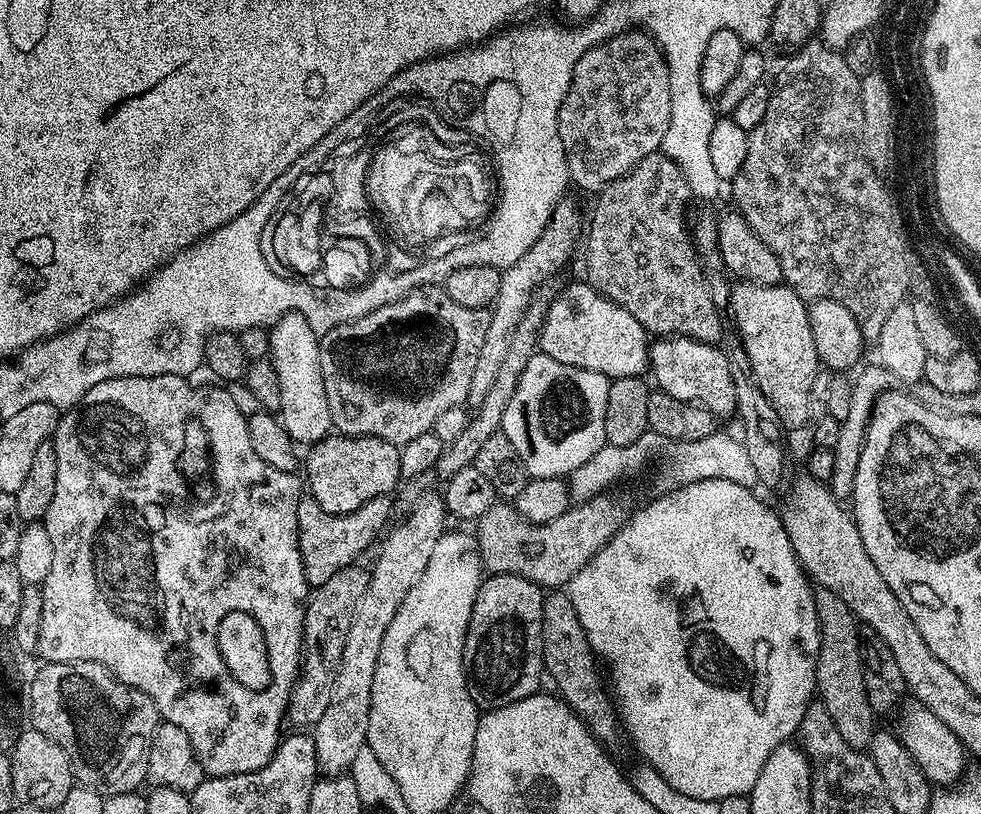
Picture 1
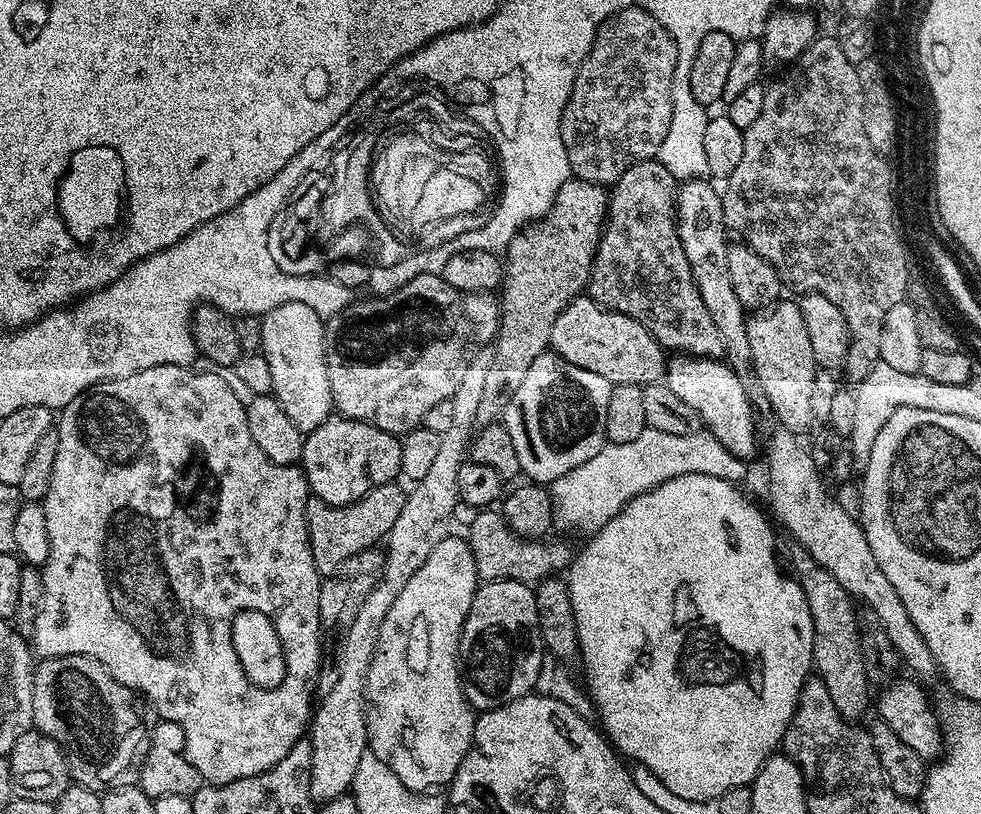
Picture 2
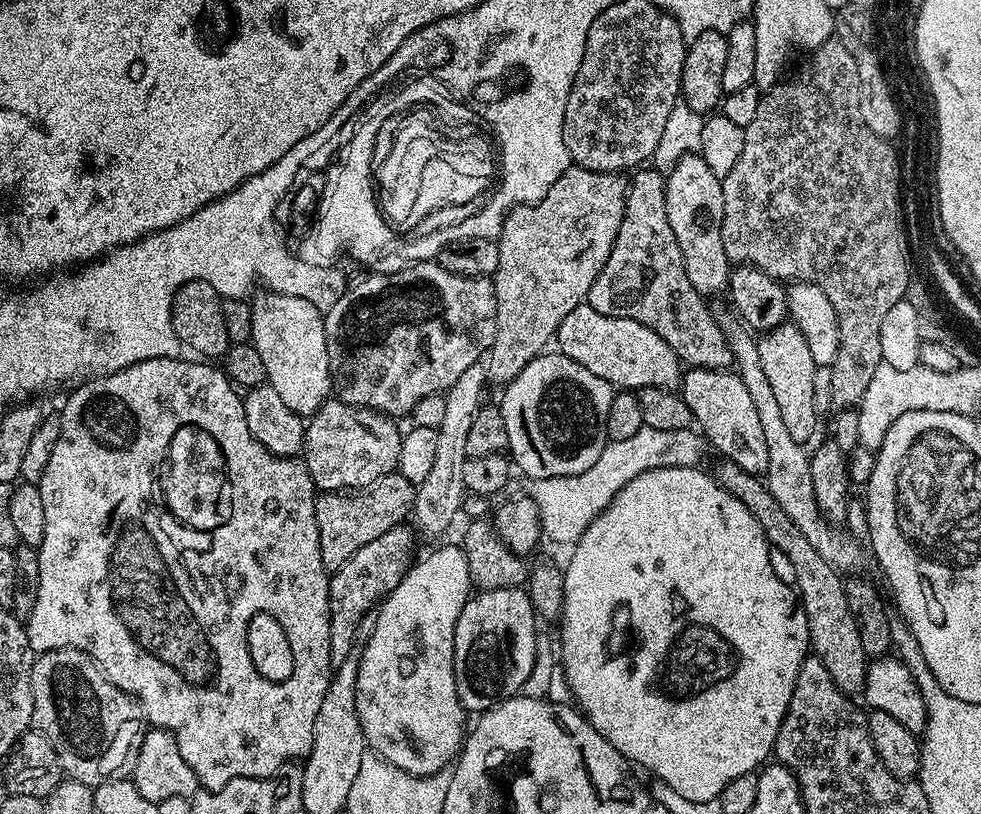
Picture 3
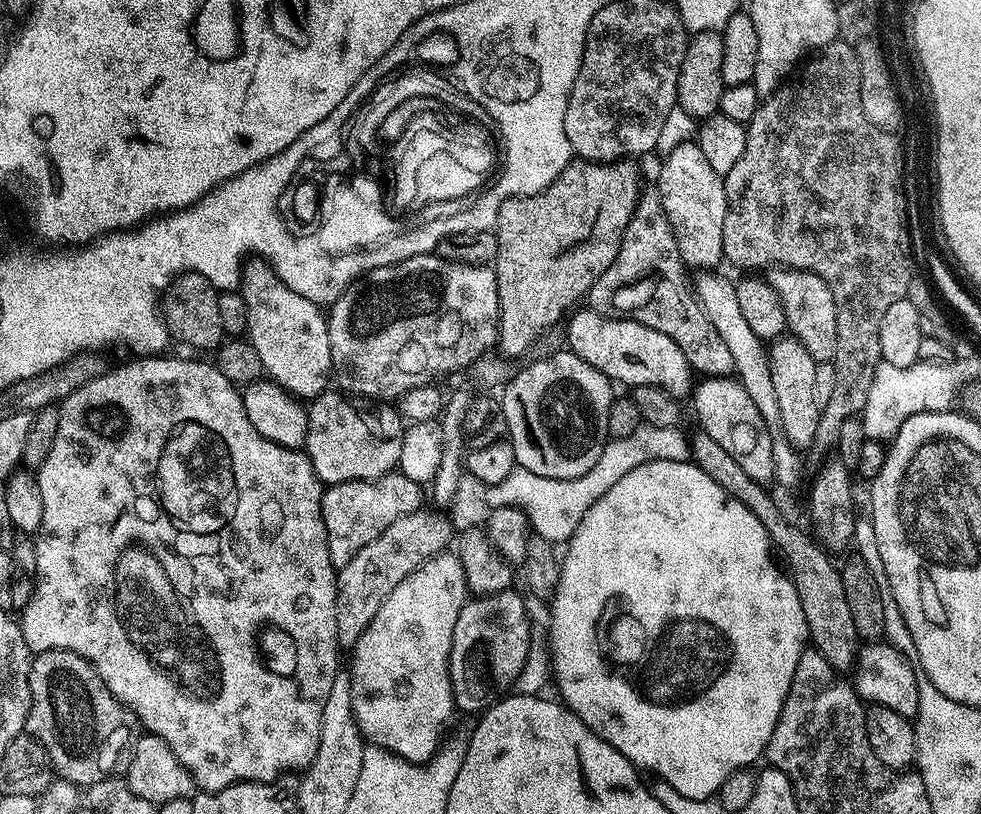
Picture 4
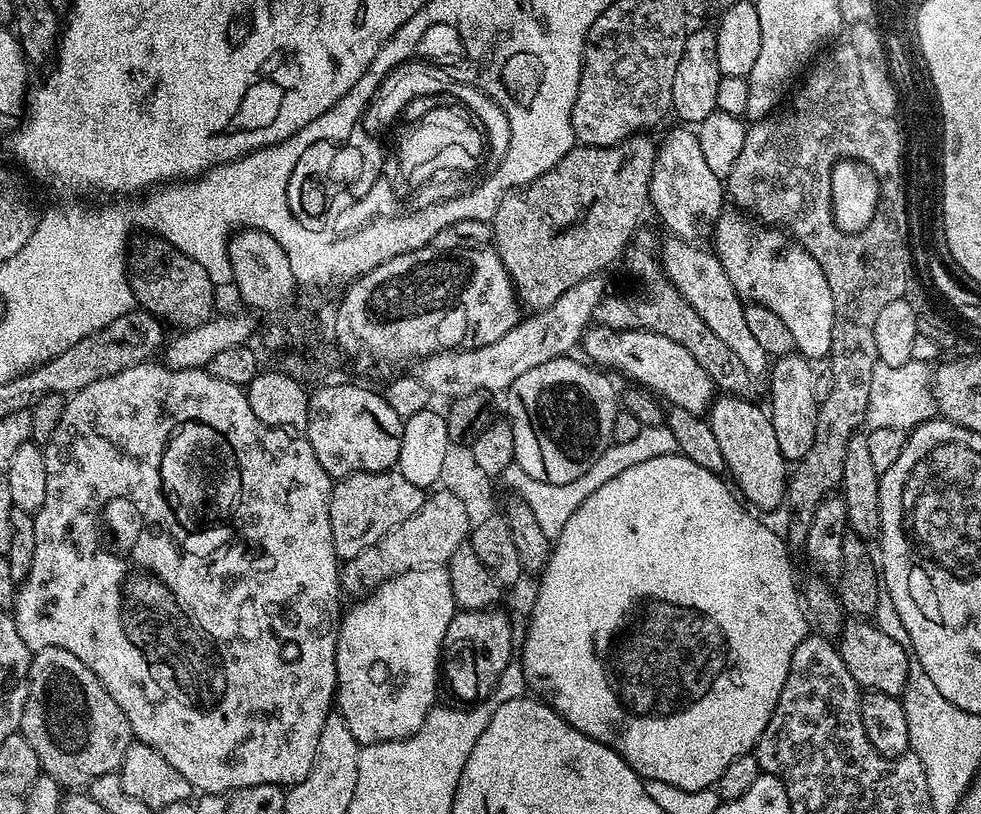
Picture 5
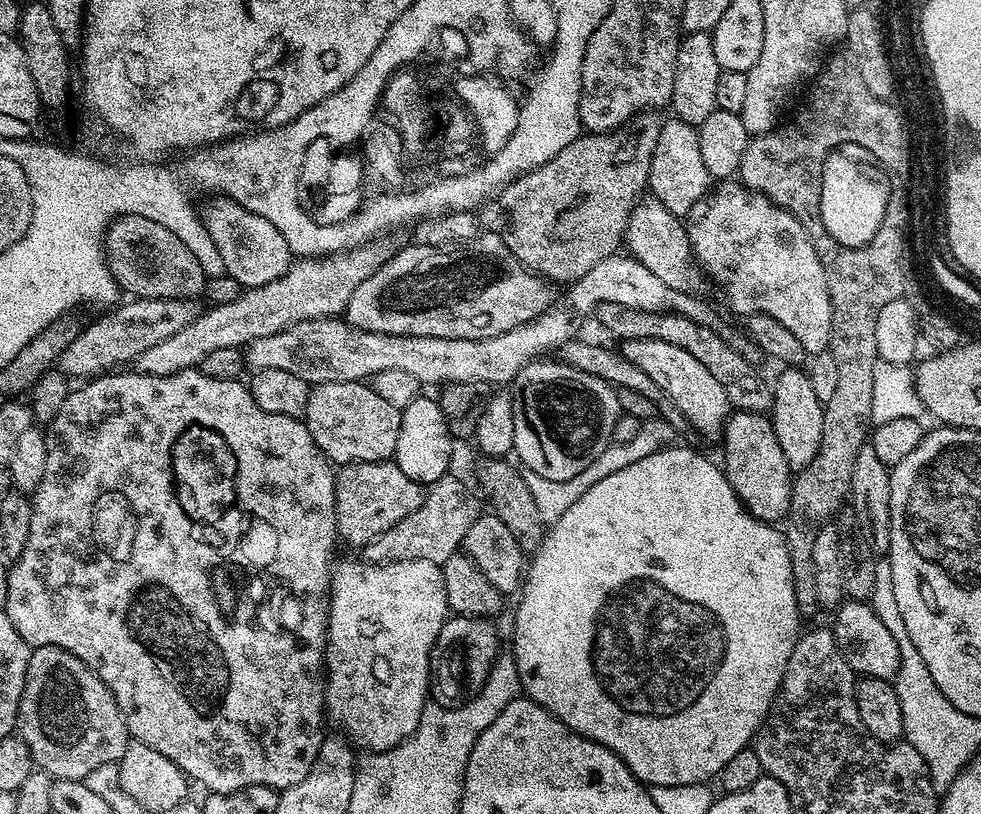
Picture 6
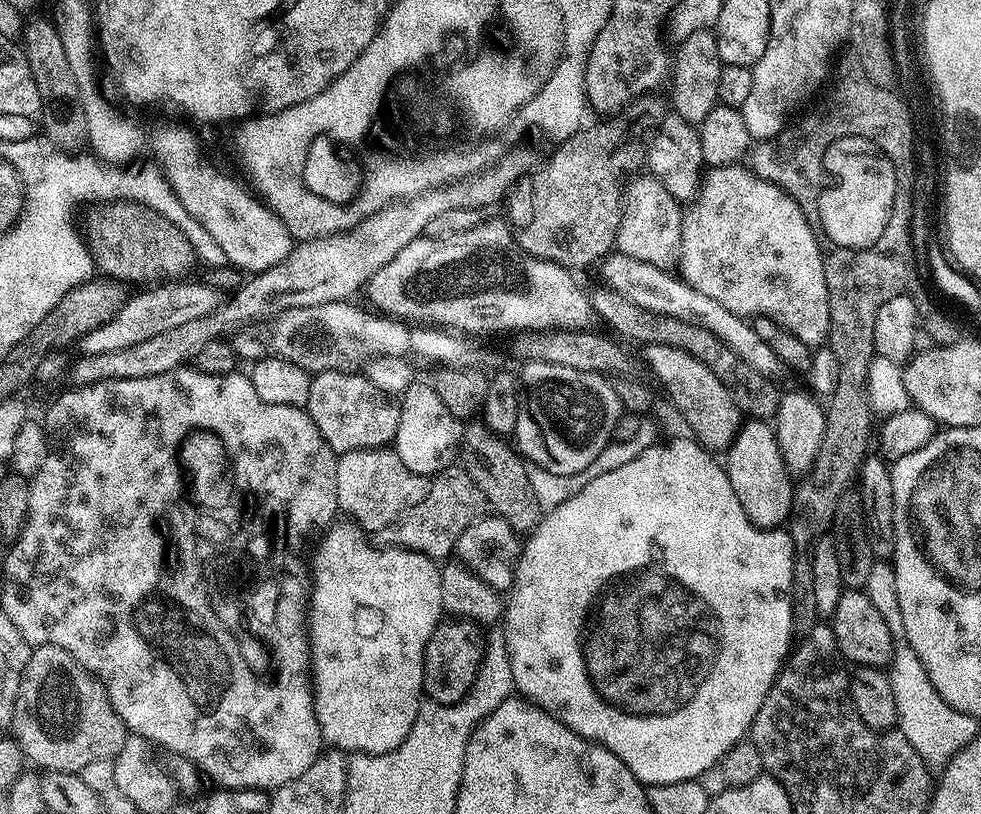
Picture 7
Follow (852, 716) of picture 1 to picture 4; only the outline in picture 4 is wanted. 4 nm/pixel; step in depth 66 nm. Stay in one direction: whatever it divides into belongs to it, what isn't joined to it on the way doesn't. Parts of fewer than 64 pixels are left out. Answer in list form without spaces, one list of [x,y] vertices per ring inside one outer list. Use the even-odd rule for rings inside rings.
[[[696,430],[694,434],[691,433],[690,460],[691,463],[700,467],[702,474],[714,478],[714,482],[718,482],[718,486],[722,486],[722,490],[726,494],[730,494],[738,502],[742,502],[742,506],[746,506],[746,510],[750,510],[750,514],[754,514],[754,518],[758,518],[758,522],[762,522],[764,535],[772,541],[773,549],[778,553],[779,559],[792,581],[794,590],[798,590],[798,602],[802,602],[802,614],[806,614],[806,626],[808,627],[808,639],[811,647],[820,652],[822,658],[826,658],[826,662],[830,662],[830,666],[834,666],[837,670],[851,669],[856,663],[858,637],[854,626],[854,614],[850,614],[850,606],[846,602],[846,589],[842,586],[840,568],[837,565],[832,565],[833,557],[807,531],[804,533],[798,525],[791,524],[780,513],[779,506],[772,501],[771,494],[766,492],[768,490],[765,485],[750,478],[742,470],[742,466],[738,466],[738,462],[734,462],[734,458],[730,458],[730,454],[726,454],[726,450],[722,450],[722,446],[718,446],[718,442],[714,442],[714,438],[710,438],[710,434],[706,434],[702,430]]]

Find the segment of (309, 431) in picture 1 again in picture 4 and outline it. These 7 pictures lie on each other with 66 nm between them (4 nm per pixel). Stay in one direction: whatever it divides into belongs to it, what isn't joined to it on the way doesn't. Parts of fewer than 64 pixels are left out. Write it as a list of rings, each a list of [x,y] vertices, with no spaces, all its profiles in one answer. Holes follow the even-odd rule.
[[[252,259],[243,265],[238,289],[245,300],[248,311],[246,339],[249,344],[254,346],[254,350],[258,350],[258,358],[262,358],[265,373],[287,392],[291,392],[297,398],[318,396],[329,387],[324,375],[332,372],[330,334],[325,313],[322,311],[321,305],[310,302],[310,298],[302,298],[302,294],[294,294],[294,290],[290,290],[290,286],[286,286],[286,282],[280,280],[280,275],[268,260]]]

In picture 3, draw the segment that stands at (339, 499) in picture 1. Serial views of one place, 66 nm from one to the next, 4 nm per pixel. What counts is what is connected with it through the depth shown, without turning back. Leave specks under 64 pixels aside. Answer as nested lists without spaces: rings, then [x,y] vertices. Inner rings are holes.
[[[329,398],[313,416],[307,417],[302,459],[320,492],[363,490],[400,467],[402,428],[393,417],[359,408],[339,398]]]

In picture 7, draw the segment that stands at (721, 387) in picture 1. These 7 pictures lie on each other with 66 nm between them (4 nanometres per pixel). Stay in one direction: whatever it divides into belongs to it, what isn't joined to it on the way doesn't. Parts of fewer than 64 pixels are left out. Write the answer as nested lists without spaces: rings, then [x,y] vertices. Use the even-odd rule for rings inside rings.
[[[753,419],[741,423],[740,433],[726,454],[726,471],[730,486],[734,486],[734,498],[742,502],[742,510],[757,528],[776,530],[791,517],[794,476],[788,471],[782,450],[778,450],[776,429],[771,423]]]

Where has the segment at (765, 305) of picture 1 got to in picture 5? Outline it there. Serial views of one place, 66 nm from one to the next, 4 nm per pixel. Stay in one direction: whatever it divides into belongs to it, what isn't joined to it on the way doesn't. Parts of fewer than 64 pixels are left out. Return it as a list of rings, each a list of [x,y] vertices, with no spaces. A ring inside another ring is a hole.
[[[799,354],[775,357],[771,361],[766,383],[772,395],[770,415],[774,435],[778,437],[778,450],[782,450],[784,459],[789,462],[803,460],[810,446],[814,446],[814,430],[820,413],[820,404],[814,398],[810,361]]]

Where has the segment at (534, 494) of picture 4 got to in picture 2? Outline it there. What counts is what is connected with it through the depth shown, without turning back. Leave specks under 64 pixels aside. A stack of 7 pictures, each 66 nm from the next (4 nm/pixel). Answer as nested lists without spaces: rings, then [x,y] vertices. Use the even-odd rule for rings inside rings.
[[[644,428],[638,438],[633,438],[631,442],[618,442],[610,444],[605,442],[602,450],[594,454],[582,466],[574,466],[574,470],[566,470],[562,478],[551,481],[550,491],[552,493],[552,518],[557,529],[565,528],[568,532],[588,532],[595,534],[610,518],[614,518],[623,510],[625,505],[636,496],[641,496],[643,492],[649,492],[662,482],[670,478],[678,478],[686,474],[706,474],[714,478],[722,478],[733,482],[740,482],[744,476],[745,461],[739,460],[714,434],[707,430],[701,430],[694,434],[662,434],[662,430]]]

